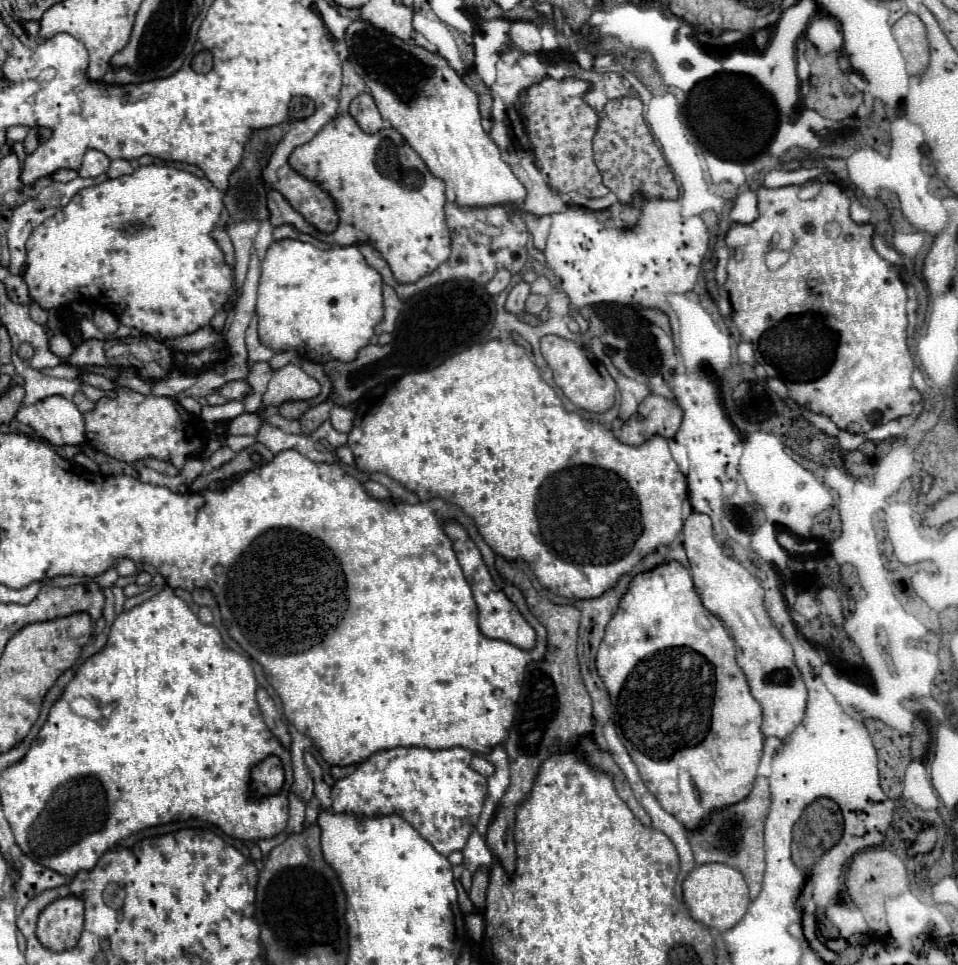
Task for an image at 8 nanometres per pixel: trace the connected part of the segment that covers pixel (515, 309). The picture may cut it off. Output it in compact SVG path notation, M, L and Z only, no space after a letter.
M520 281L518 285L514 285L512 291L508 293L508 299L506 299L506 311L510 311L510 313L522 313L528 295L530 295L530 285L528 283Z

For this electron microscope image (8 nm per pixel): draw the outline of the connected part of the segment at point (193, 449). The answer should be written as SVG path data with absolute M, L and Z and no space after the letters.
M126 387L116 397L98 399L94 409L84 413L84 423L86 441L94 449L126 463L154 457L172 463L176 469L182 469L190 457L200 457L210 437L202 419L188 413L176 399L142 395Z

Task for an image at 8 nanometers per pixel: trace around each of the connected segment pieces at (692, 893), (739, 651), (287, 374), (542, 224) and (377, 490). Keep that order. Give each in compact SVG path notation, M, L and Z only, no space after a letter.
M722 863L696 865L684 879L682 891L684 891L684 903L686 903L692 919L702 923L708 929L718 929L718 931L732 929L744 917L744 913L750 905L748 885L746 885L742 873L738 869L722 865Z
M692 511L684 521L684 549L690 561L692 581L700 595L702 605L716 615L736 645L736 661L748 679L752 697L762 707L762 733L764 737L786 739L792 729L802 721L806 709L806 685L796 669L792 647L784 641L782 633L772 625L764 609L764 589L760 581L750 575L738 561L730 559L718 545L712 533L712 521L706 513Z
M284 365L272 375L268 389L262 395L262 407L298 401L298 389L306 389L306 381L308 375L298 365Z
M526 213L524 215L524 221L526 221L526 227L528 231L532 233L534 237L534 245L538 249L544 249L546 245L546 237L548 237L548 231L550 231L550 215L534 215L534 213Z
M366 481L366 483L364 483L364 487L366 487L366 491L368 491L372 497L376 497L376 499L388 499L388 497L390 497L388 489L386 489L384 485L380 485L380 483Z

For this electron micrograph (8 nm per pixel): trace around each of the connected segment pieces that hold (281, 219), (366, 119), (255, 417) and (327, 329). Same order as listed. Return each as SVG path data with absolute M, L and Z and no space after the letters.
M272 189L268 193L268 209L270 209L270 223L272 225L292 223L294 227L298 227L298 211L290 207L290 203L282 197L280 191Z
M362 93L360 97L356 97L350 103L350 115L356 119L356 123L360 125L360 129L368 135L378 133L384 127L384 121L378 113L378 107L374 103L374 99L368 93Z
M242 413L230 421L228 435L257 435L260 423L260 413Z
M298 239L274 241L262 261L262 275L258 285L258 337L264 347L280 351L296 351L300 357L314 363L326 363L326 359L354 361L358 351L366 347L374 335L374 327L384 317L384 297L382 297L382 277L370 267L356 245L334 245L330 249L318 249L312 243L302 243Z

